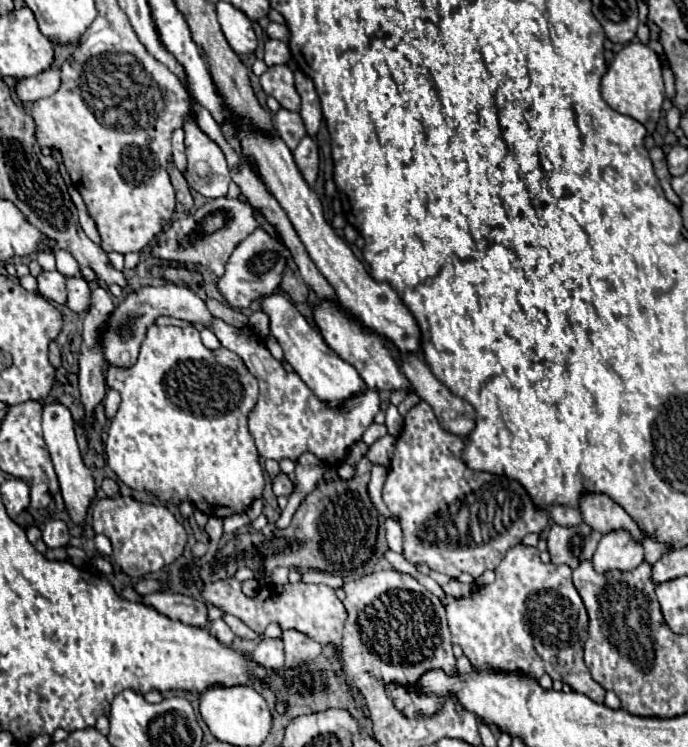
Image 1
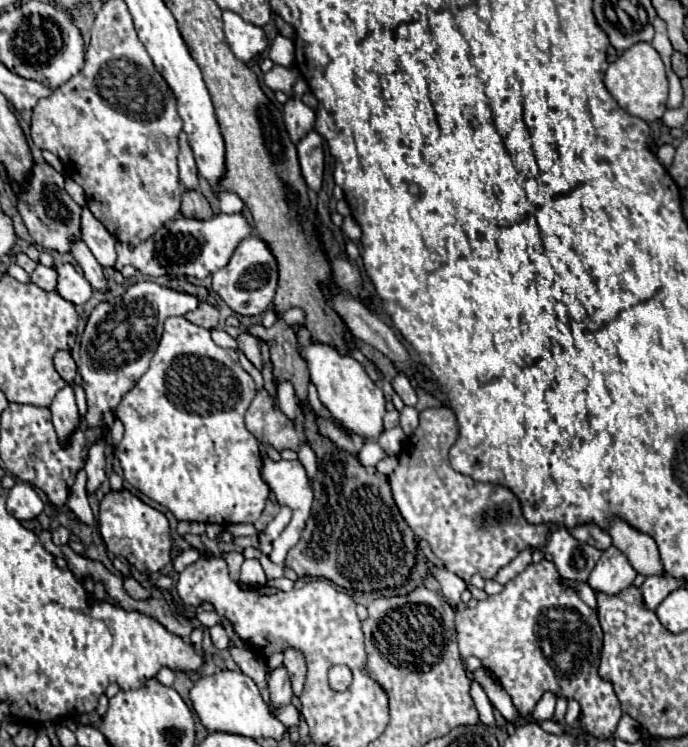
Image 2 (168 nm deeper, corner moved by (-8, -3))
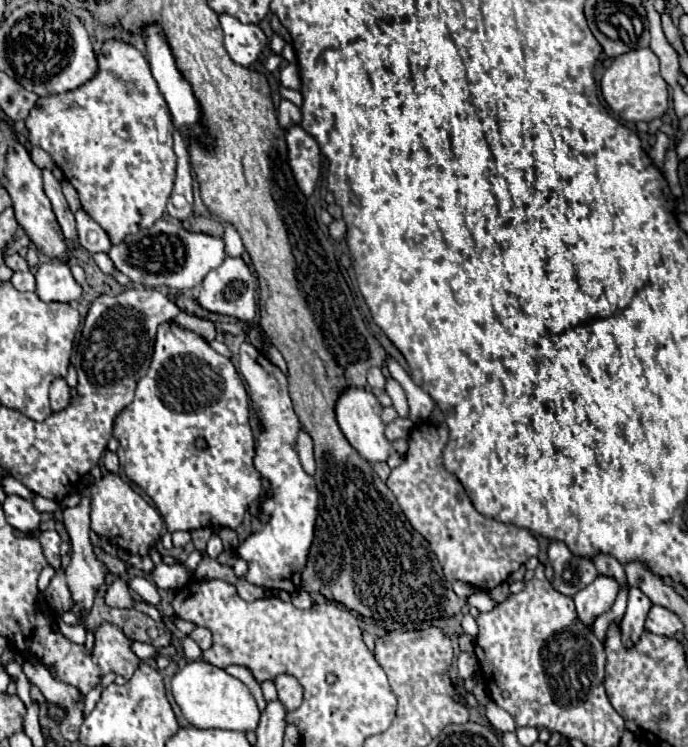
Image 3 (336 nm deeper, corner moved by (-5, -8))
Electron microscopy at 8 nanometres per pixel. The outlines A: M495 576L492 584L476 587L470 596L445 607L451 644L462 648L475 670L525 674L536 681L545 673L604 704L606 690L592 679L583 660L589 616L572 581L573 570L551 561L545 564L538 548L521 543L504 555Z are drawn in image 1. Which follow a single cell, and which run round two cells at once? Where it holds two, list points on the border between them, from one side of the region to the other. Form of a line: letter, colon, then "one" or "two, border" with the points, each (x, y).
A: one

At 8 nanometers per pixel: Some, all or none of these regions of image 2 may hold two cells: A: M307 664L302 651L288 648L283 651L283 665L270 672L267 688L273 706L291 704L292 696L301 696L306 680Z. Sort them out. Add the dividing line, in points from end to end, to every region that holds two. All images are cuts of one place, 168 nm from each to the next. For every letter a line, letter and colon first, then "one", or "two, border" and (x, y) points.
A: two, border (283, 665), (289, 677), (293, 695)

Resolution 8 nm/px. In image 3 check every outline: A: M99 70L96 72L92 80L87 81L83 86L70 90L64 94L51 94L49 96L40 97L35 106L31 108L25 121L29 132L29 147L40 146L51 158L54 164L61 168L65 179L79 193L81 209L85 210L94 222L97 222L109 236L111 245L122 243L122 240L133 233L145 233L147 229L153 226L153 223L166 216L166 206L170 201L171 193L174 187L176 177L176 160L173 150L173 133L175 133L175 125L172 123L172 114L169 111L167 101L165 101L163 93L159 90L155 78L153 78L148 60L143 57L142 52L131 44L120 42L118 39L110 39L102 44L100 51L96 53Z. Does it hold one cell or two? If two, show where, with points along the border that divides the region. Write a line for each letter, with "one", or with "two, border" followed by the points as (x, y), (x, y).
A: one

